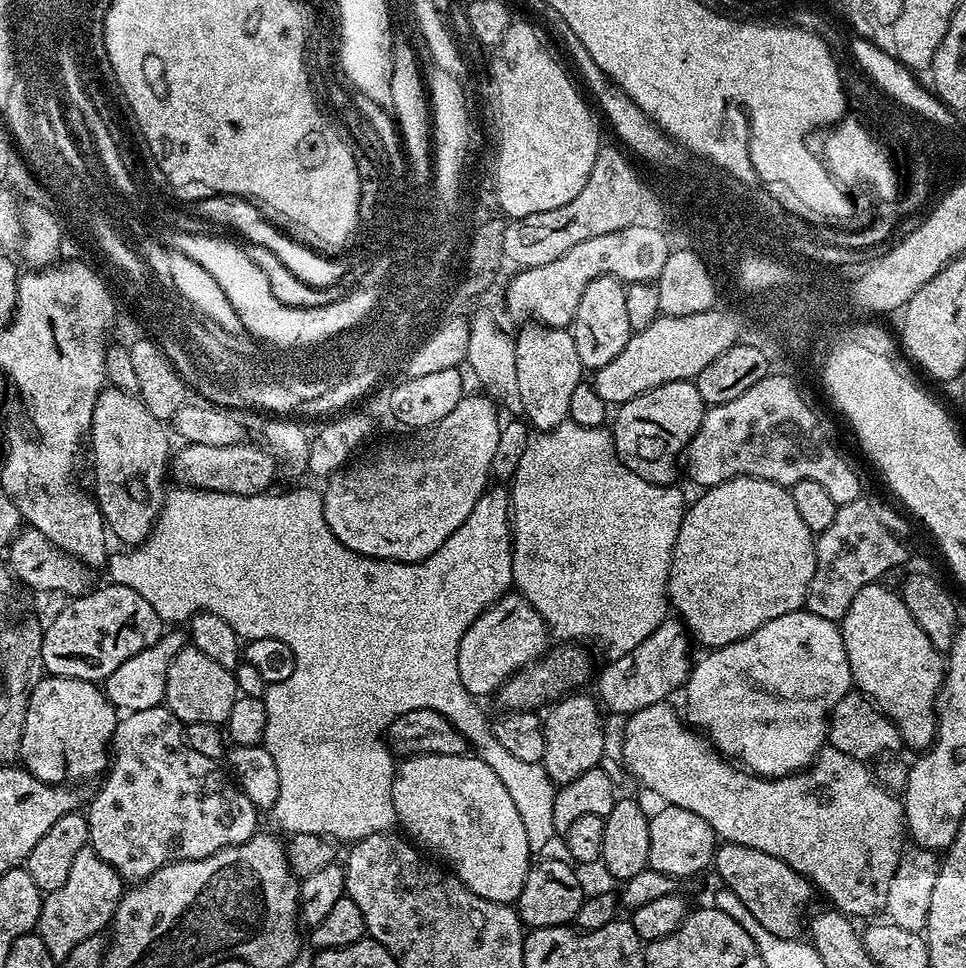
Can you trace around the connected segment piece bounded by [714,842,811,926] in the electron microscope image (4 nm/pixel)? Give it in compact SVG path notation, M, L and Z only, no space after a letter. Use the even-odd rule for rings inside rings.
M721 843L716 849L714 869L720 875L719 883L729 888L758 918L764 926L768 925L768 902L800 902L800 910L807 913L811 902L804 900L804 886L810 881L798 874L792 867L786 866L781 859L770 854L762 854L762 850L754 850L741 844Z

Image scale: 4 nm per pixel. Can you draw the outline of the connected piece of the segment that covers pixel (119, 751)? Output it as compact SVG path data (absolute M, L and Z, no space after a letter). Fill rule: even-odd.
M166 706L130 712L116 721L110 745L110 763L106 775L99 781L100 789L92 805L86 808L86 815L89 845L98 858L114 866L125 882L150 878L150 874L162 866L179 860L206 858L226 846L238 846L258 831L258 810L250 798L246 798L240 785L217 761L205 758L191 748L184 730L185 725Z

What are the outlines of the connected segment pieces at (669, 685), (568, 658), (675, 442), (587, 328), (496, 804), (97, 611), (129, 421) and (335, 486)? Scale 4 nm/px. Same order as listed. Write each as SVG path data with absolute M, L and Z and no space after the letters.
M679 618L664 620L658 626L658 630L654 630L650 638L646 638L646 642L638 642L634 650L609 659L607 661L609 664L601 672L599 669L594 680L594 685L596 684L594 692L599 703L609 713L624 712L623 714L637 712L651 704L665 703L675 688L676 691L683 689L688 682L688 674L694 663L691 647L693 648L690 633L684 627L683 620Z
M564 642L559 645L549 647L548 651L535 660L528 667L518 670L501 686L498 699L500 699L501 709L510 712L522 712L525 710L540 710L549 702L555 702L565 694L571 693L579 684L584 684L593 679L592 660L588 657L587 647L576 642Z
M691 380L654 386L654 390L646 390L630 402L619 405L615 409L610 431L620 461L634 470L638 478L646 478L646 482L672 484L676 463L679 460L681 463L688 443L694 438L698 426L702 426L705 411L702 394L698 394L698 386Z
M614 276L594 278L594 282L590 282L590 286L586 286L586 290L582 290L582 298L578 298L578 310L570 325L574 347L578 350L581 369L595 370L606 366L606 362L614 359L626 346L626 342L630 342L633 331L626 315L626 294L624 290L625 285Z
M446 754L409 756L401 759L396 764L396 777L392 780L392 797L394 798L396 823L401 829L405 828L403 831L406 833L409 841L415 842L425 853L433 852L433 854L428 854L435 857L441 865L451 869L467 888L474 890L474 894L478 894L478 898L486 898L495 904L515 905L516 899L522 894L522 886L526 886L526 874L534 863L534 854L530 850L530 842L526 842L526 825L523 824L522 817L518 815L518 809L515 808L513 800L510 799L506 786L502 786L498 774L494 774L494 770L490 770L490 766L486 766L486 762L482 762L480 757L475 754L465 754L462 756L447 756Z
M105 582L104 585L93 587L82 596L73 596L67 601L68 604L49 624L44 628L44 637L42 638L42 662L44 663L44 671L50 676L65 676L66 678L78 678L79 680L91 680L93 682L102 682L110 674L114 674L114 670L118 670L118 666L122 666L122 662L126 662L126 658L134 658L134 654L139 654L141 650L146 650L146 646L154 646L154 642L158 642L158 638L163 636L166 631L165 621L160 619L160 615L154 610L154 606L150 606L150 602L146 602L146 598L142 598L142 594L138 594L138 590L134 590L130 586L122 586Z
M105 386L98 394L98 400L94 402L92 430L90 433L92 468L96 471L94 495L97 504L100 506L100 512L104 515L104 522L109 533L115 539L117 536L124 543L121 545L135 546L148 539L164 505L166 495L164 476L166 480L170 472L168 432L164 428L167 428L165 421L154 418L154 414L150 414L150 410L146 410L146 406L140 400L139 395Z
M466 394L442 418L442 422L432 425L423 433L421 440L408 444L405 448L384 448L377 456L364 460L360 465L349 463L327 477L324 498L326 526L350 550L375 560L397 560L398 562L418 562L430 558L474 510L474 502L490 484L490 473L494 462L494 449L498 446L498 434L502 427L501 409L496 400L488 394Z

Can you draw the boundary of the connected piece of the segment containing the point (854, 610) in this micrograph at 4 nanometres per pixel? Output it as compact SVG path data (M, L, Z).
M880 582L867 584L858 590L839 626L853 685L892 719L907 747L931 748L936 738L936 701L944 685L946 660L941 649L926 638L922 626L914 622L914 614L906 610L899 591Z

